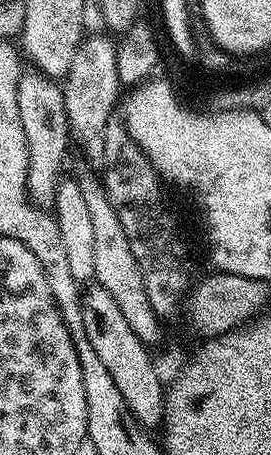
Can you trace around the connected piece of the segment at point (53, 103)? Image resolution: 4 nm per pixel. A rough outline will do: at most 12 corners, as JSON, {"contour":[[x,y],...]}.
{"contour":[[39,70],[17,81],[29,149],[27,194],[55,202],[73,140],[62,86]]}

